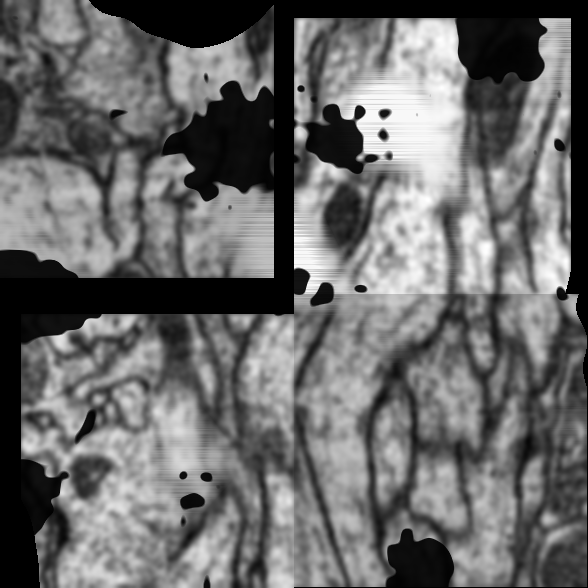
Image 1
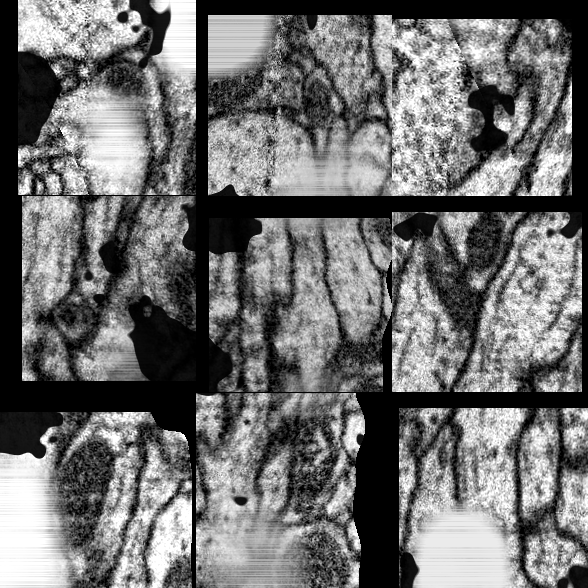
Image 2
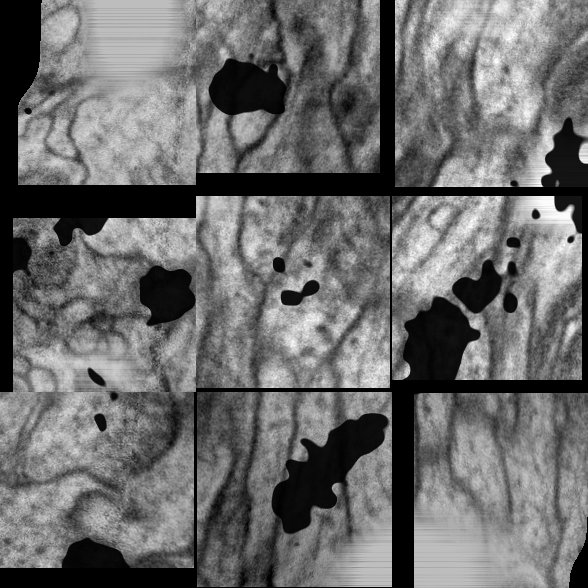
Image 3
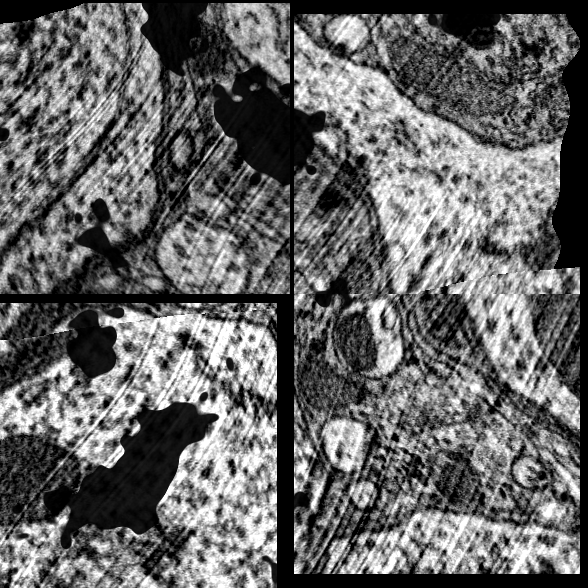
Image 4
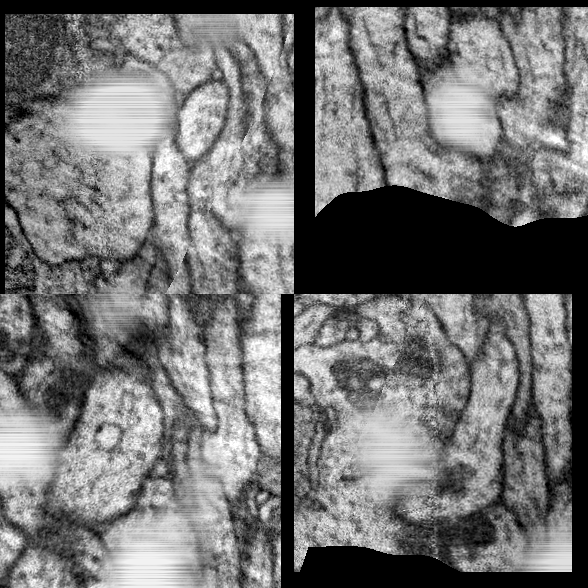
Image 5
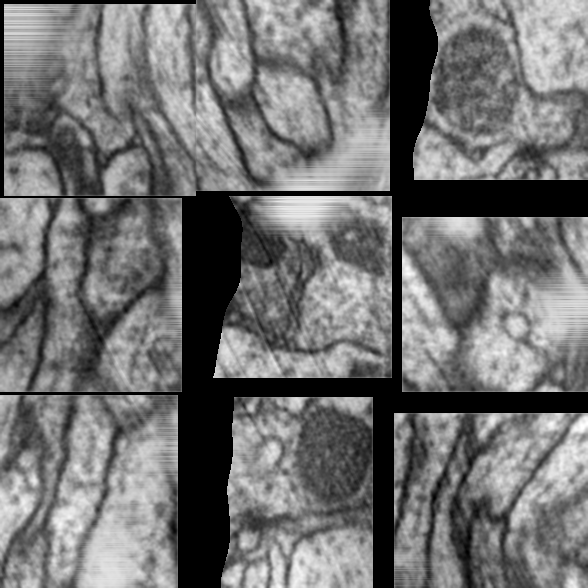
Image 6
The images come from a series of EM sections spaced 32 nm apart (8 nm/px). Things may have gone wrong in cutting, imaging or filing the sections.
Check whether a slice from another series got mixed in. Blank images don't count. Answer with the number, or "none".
4

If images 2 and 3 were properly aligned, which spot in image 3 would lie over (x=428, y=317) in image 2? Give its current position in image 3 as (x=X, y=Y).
(x=318, y=275)

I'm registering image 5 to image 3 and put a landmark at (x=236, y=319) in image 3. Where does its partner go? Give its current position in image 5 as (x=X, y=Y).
(x=218, y=292)

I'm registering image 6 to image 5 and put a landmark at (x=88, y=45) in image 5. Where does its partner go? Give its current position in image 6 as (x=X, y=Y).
(x=29, y=94)

